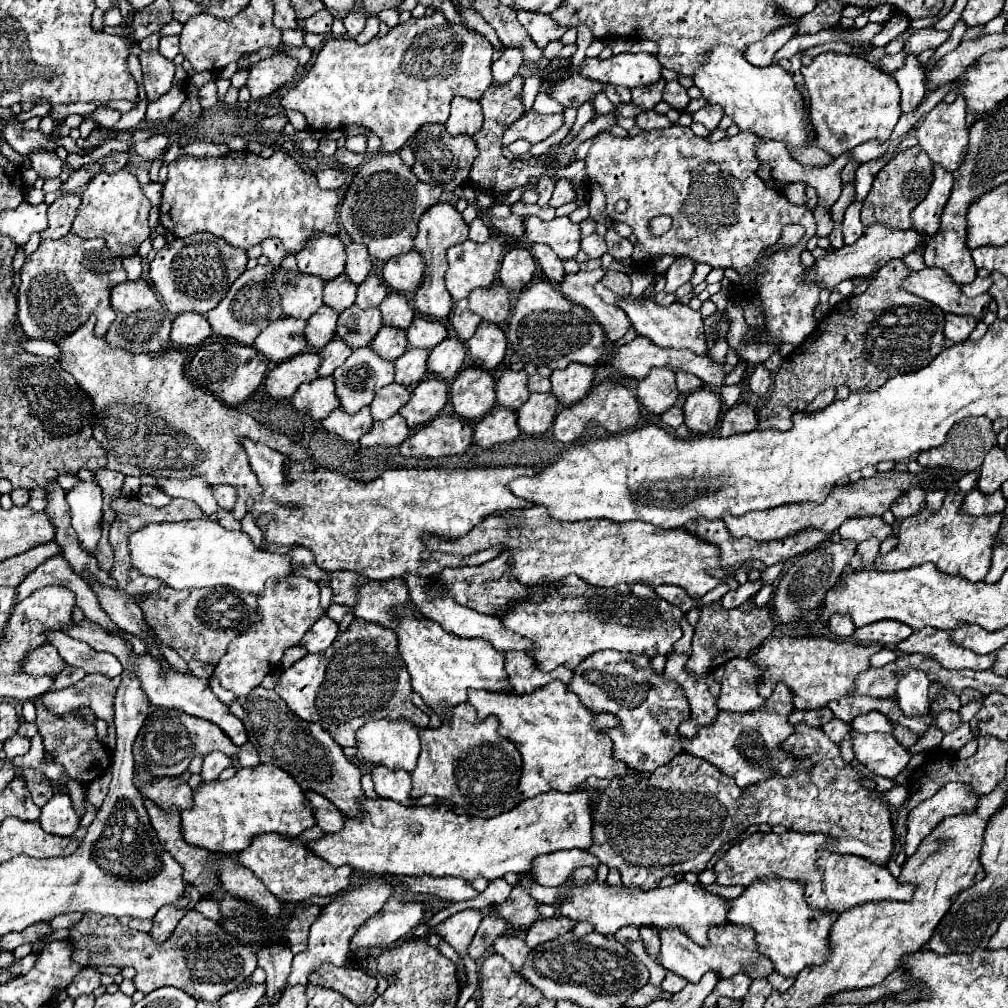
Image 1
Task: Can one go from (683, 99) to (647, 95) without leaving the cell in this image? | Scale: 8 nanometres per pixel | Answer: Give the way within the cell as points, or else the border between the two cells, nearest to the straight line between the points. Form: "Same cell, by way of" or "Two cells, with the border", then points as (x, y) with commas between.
Two cells, with the border (662, 101), (662, 95), (664, 92), (664, 87), (666, 86), (666, 82)

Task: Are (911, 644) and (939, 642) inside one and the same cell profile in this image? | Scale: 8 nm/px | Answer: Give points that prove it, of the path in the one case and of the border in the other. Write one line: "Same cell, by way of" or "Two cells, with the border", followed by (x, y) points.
Same cell, by way of (940, 640)

